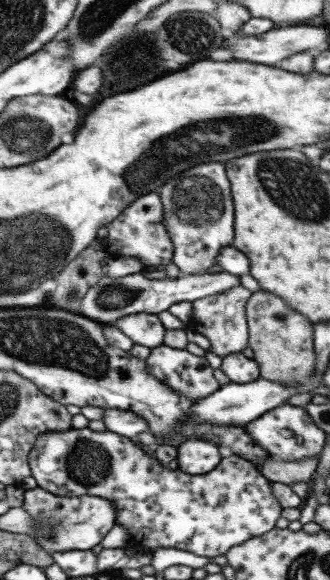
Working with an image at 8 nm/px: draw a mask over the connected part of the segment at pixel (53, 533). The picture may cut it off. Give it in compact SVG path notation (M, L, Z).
M38 486L24 490L21 507L31 516L33 524L36 522L35 534L29 537L48 554L54 551L91 549L106 536L115 524L115 517L119 516L115 504L105 498L88 495L56 496Z

